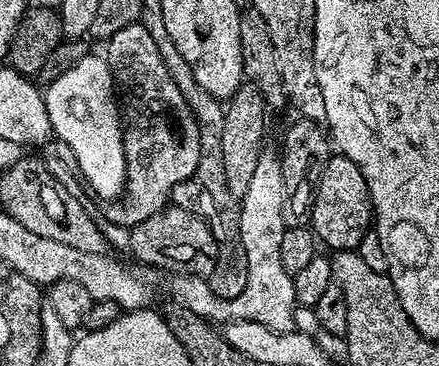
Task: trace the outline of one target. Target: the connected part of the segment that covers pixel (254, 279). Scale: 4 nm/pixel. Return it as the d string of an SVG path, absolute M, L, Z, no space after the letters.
M262 147L259 163L255 165L255 174L247 185L247 194L239 197L239 230L243 250L247 250L247 290L243 290L243 294L237 298L223 300L219 304L206 277L178 275L170 282L169 292L178 299L176 301L180 307L187 308L210 322L250 320L263 322L263 326L271 326L271 330L276 332L288 332L294 327L293 311L298 311L299 305L295 298L292 275L283 270L283 258L279 258L279 245L283 243L286 230L283 222L285 187L278 149L269 147Z

